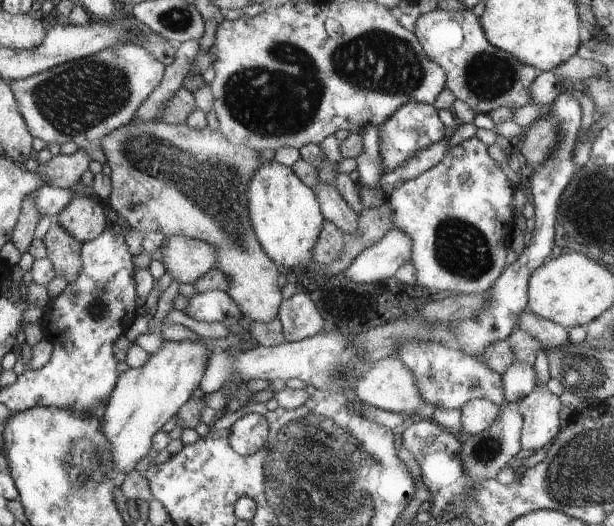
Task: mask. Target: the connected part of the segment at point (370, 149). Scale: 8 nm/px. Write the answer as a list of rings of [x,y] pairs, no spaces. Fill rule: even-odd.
[[[372,123],[367,124],[365,130],[358,134],[362,137],[362,152],[354,158],[355,169],[359,171],[361,181],[365,186],[372,189],[382,188],[381,176],[387,171],[384,171],[381,165],[378,127]]]

